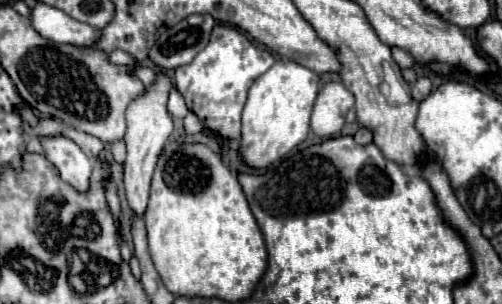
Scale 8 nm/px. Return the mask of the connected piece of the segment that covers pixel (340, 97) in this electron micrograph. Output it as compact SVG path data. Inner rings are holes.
M328 82L322 86L314 110L310 128L320 138L334 138L344 126L346 112L354 106L354 96L346 90L342 82Z

